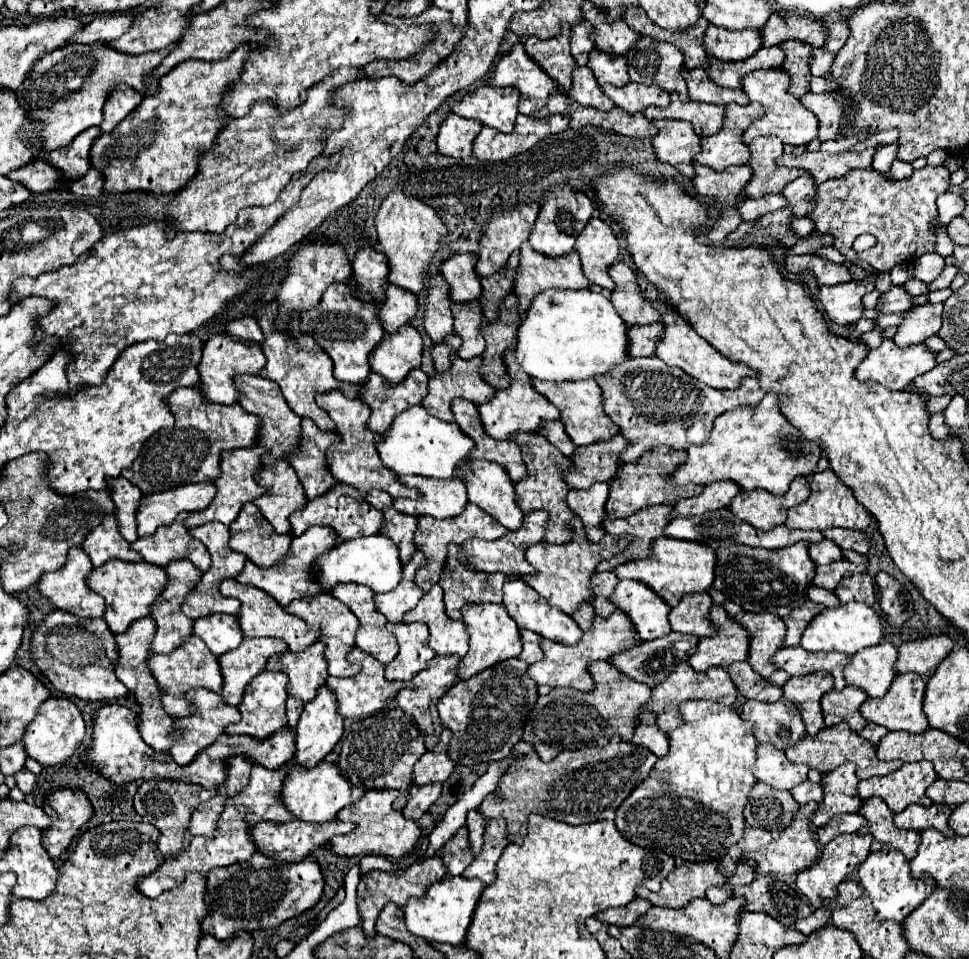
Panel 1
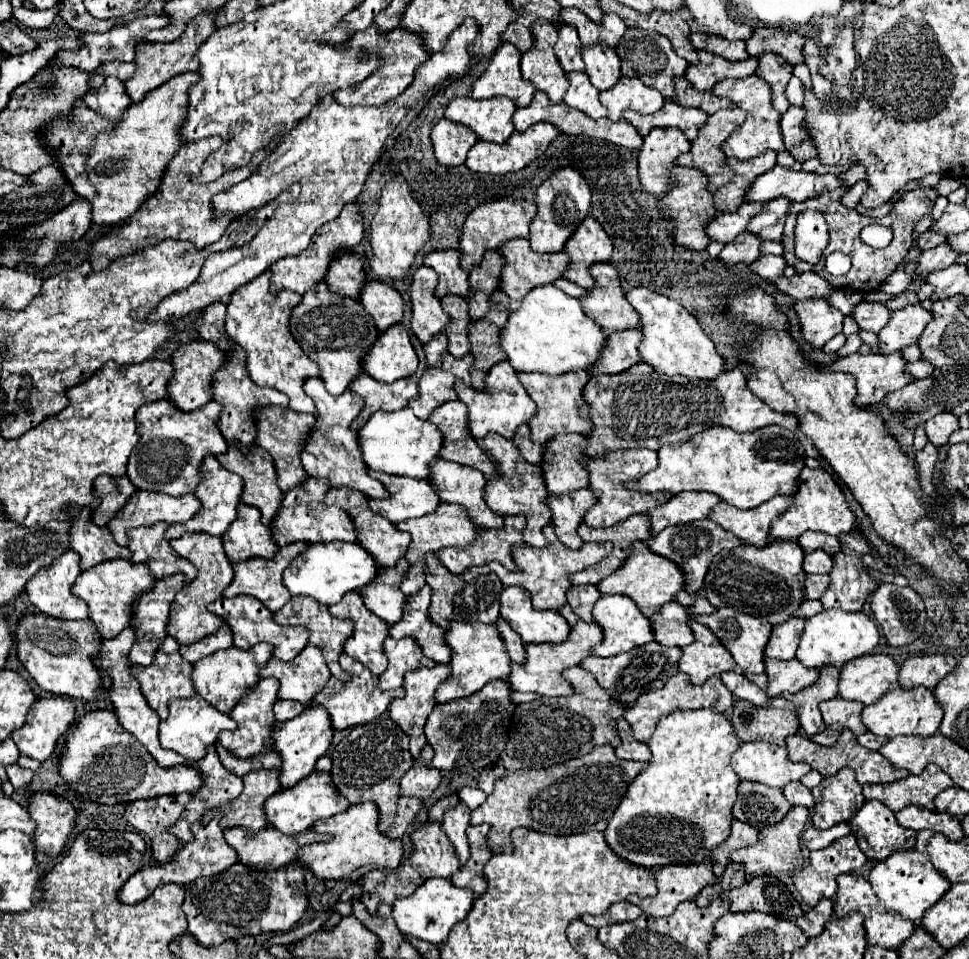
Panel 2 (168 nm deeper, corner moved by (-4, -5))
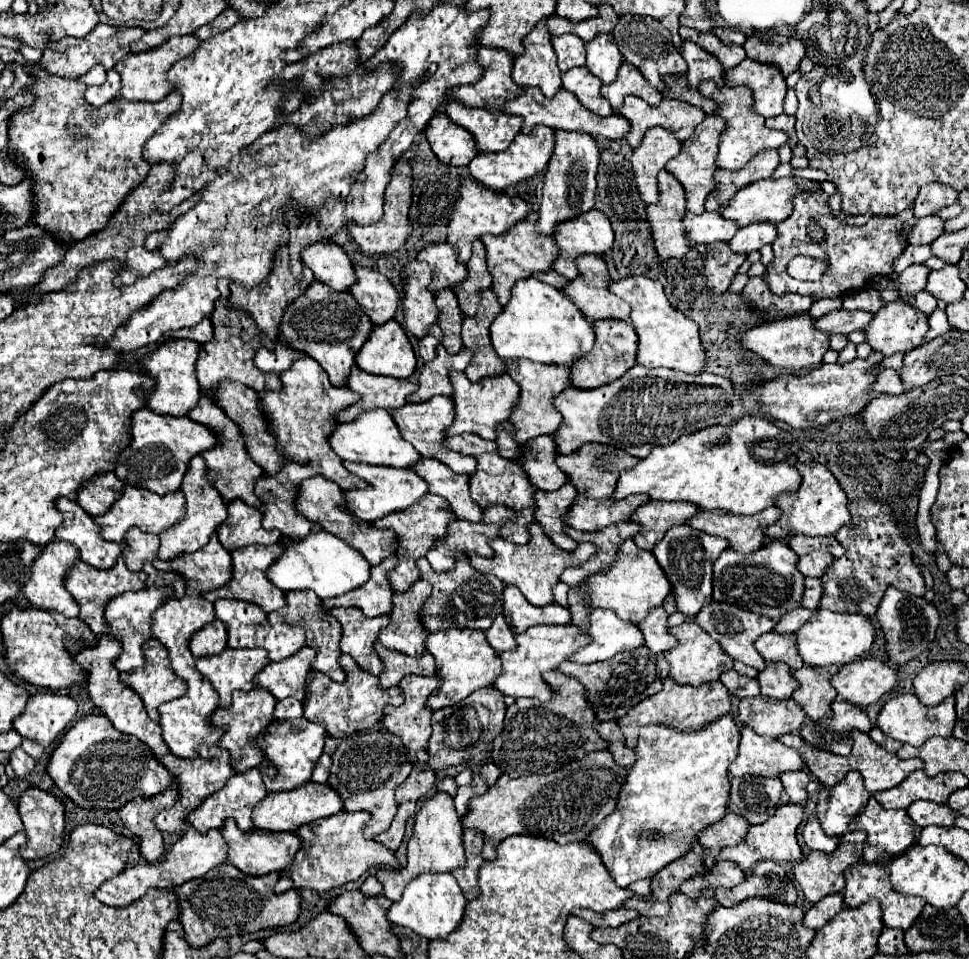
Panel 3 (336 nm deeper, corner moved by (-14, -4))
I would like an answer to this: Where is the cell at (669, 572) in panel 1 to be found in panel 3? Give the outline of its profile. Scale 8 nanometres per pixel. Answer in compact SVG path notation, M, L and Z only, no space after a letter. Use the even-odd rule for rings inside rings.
M633 539L625 541L617 553L615 565L607 573L597 573L589 577L583 587L591 591L591 601L589 595L585 597L591 607L607 607L613 609L621 619L627 621L643 621L647 613L655 605L663 605L663 601L671 595L671 581L667 581L667 575L663 569L659 569L659 563L655 561L655 555L651 551L639 549Z

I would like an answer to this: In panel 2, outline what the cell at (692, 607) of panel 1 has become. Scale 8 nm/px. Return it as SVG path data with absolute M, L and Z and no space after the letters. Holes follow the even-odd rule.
M667 602L665 606L661 606L661 610L649 618L655 642L659 642L661 646L679 648L693 642L693 632L687 626L689 618L693 616L687 612L685 606L677 602Z

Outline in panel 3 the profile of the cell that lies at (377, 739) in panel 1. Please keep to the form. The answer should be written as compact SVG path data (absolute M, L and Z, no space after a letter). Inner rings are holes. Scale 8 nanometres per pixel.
M375 729L345 737L341 741L333 753L329 785L343 797L345 811L369 811L373 815L365 827L365 837L371 839L389 829L399 807L395 801L395 789L407 779L409 773L411 761L407 749L403 749L403 741L399 741L395 733L387 733L387 729Z

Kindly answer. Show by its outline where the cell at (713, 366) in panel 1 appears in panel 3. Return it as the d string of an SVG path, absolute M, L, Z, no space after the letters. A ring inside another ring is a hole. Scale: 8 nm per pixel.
M643 275L627 277L627 279L611 283L611 291L633 307L631 323L639 337L639 351L637 351L639 365L667 367L667 369L683 371L689 375L699 375L705 371L707 353L705 353L703 341L699 337L699 327L695 325L695 321L691 317L687 317L683 311L675 309L669 303L659 281L653 281Z

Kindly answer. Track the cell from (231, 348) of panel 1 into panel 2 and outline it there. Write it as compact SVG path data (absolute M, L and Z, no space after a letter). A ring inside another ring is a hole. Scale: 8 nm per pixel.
M195 340L191 344L179 346L171 354L171 364L173 364L175 372L173 372L173 376L169 378L169 384L167 384L169 400L177 408L181 408L185 412L197 410L203 404L207 404L209 402L209 396L211 396L211 380L213 380L213 374L221 366L223 360L225 360L225 352L221 352L215 344L205 342L205 340Z

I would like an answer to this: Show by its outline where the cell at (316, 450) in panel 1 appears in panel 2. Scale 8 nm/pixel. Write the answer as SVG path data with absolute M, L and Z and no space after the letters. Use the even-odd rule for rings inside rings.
M263 406L255 414L257 444L271 454L275 472L277 472L277 486L283 492L289 490L289 486L297 486L297 482L301 482L301 478L305 478L305 470L299 460L299 450L301 450L301 442L305 442L305 438L309 436L313 422L315 422L315 416L299 414L299 412L295 412L291 408L283 408L283 406Z

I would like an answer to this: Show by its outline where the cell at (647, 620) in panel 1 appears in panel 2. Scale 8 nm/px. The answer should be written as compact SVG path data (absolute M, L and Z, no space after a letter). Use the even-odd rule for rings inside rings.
M619 594L599 598L597 604L593 606L593 620L603 630L601 644L591 648L593 656L613 656L613 654L621 654L621 652L629 652L629 650L653 640L653 630L649 630L649 620L637 610L637 606L633 606L631 598L625 598Z

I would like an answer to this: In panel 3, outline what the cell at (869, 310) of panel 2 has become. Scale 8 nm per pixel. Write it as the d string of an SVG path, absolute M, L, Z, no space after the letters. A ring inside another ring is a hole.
M839 309L839 311L823 315L817 321L817 329L827 331L827 333L843 333L843 335L847 335L847 333L865 329L871 319L873 319L871 311L863 311L863 309L855 309L855 311Z

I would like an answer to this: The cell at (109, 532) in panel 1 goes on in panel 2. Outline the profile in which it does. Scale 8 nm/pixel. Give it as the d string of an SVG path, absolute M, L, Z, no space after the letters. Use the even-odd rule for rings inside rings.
M69 510L71 548L79 554L81 570L89 570L105 560L129 558L127 546L117 546L107 528L95 526L89 518L91 510Z

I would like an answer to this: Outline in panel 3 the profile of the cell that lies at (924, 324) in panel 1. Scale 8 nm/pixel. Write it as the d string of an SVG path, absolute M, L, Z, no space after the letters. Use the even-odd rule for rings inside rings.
M903 301L887 303L879 309L867 325L867 343L873 351L893 355L897 351L911 351L919 347L929 331L929 317Z

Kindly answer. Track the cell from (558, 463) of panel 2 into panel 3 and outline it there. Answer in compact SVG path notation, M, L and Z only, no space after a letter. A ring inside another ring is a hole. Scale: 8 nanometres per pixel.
M541 435L531 439L523 445L523 459L519 461L527 475L531 477L531 483L537 489L543 491L555 491L563 487L567 481L567 473L563 473L555 465L555 457L559 455L555 437L553 435Z

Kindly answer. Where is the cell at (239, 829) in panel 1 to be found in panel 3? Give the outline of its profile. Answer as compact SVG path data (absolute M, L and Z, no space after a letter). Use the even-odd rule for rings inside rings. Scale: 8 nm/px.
M189 827L185 831L185 835L171 847L171 851L167 851L157 863L143 863L143 865L127 867L121 875L105 881L95 891L95 897L105 905L125 907L125 905L137 901L139 897L143 897L147 893L147 889L151 889L151 887L175 889L179 885L183 885L185 881L203 877L209 869L215 869L219 865L223 865L225 861L227 861L227 841L223 841L223 835L219 829L209 829L207 833L199 833L197 829Z

